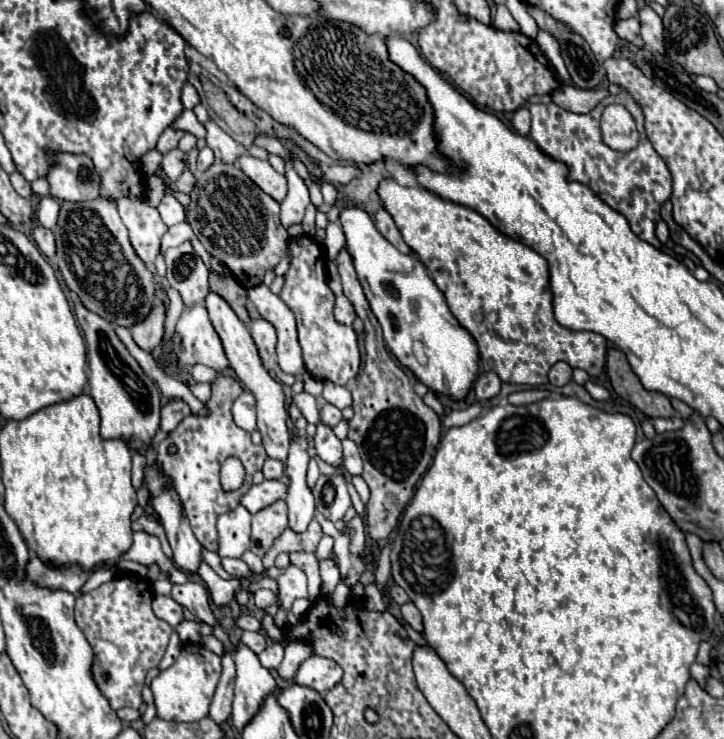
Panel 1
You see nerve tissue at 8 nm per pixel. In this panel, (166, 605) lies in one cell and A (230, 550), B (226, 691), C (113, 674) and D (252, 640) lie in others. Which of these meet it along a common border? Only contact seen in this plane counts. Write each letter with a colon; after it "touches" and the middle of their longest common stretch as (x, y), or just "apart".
A: apart
B: apart
C: touches (158, 617)
D: apart

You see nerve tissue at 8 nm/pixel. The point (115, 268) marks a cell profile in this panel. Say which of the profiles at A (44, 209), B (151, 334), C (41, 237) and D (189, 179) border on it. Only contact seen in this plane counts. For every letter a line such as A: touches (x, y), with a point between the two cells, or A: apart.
A: touches (57, 216)
B: touches (144, 315)
C: touches (55, 243)
D: apart

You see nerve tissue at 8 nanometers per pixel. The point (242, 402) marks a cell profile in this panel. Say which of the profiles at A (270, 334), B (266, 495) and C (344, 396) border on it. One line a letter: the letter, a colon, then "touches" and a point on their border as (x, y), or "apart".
A: apart
B: apart
C: apart

